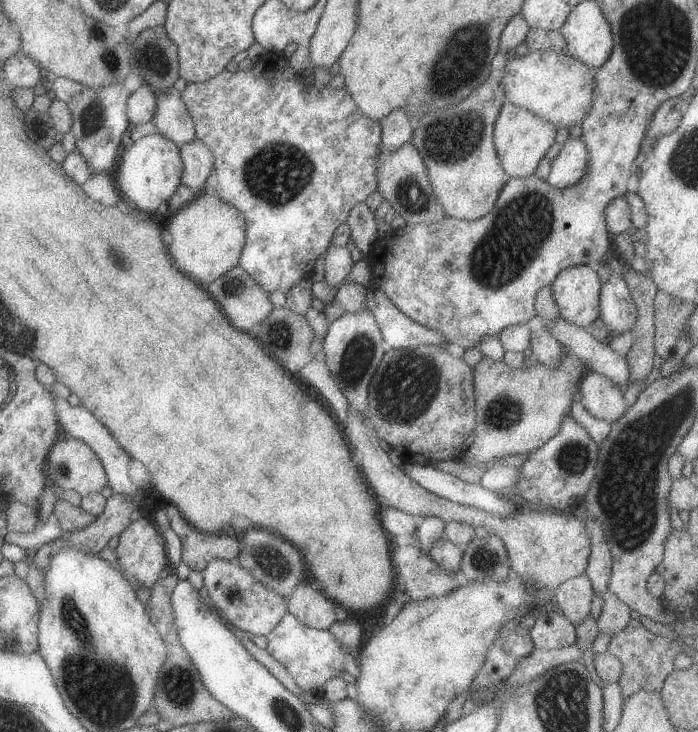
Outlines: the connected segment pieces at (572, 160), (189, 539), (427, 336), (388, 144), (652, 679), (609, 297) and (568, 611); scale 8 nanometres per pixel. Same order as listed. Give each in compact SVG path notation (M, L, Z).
M583 137L567 139L552 162L548 182L554 188L568 188L578 184L588 172L588 148Z
M169 504L164 510L170 526L183 542L183 562L190 569L203 571L211 560L232 560L239 556L241 542L236 539L234 532L202 532L188 522L177 506Z
M370 286L367 289L366 306L374 314L384 340L392 349L441 346L454 356L463 356L464 348L458 344L450 344L442 332L426 328L408 318L393 306L384 292Z
M396 108L381 121L382 140L381 148L386 152L398 150L402 144L412 141L414 136L414 121L408 116L406 110Z
M630 619L630 624L611 638L608 644L608 652L622 663L622 676L619 685L624 700L628 700L632 694L639 690L648 692L661 692L668 676L676 670L674 658L681 652L682 644L673 639L665 639L656 635L649 628L642 626L639 619Z
M612 274L600 293L600 312L603 322L614 336L631 331L638 307L622 275Z
M587 575L565 580L555 591L552 604L559 612L576 626L584 618L588 618L591 610L594 588Z

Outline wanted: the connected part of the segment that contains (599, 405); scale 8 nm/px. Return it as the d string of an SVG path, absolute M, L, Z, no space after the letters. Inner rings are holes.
M587 371L584 378L582 378L578 391L582 393L581 403L591 416L599 420L605 420L608 424L614 424L616 420L620 420L628 407L624 399L625 391L618 388L610 378L606 378L606 376L594 371Z

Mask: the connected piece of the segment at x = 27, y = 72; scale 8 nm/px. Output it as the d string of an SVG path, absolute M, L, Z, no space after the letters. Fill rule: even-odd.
M22 50L6 60L4 72L8 82L14 87L34 88L43 78L42 68Z

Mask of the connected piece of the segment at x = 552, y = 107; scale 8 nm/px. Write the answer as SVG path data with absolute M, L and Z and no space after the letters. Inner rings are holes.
M536 50L536 52L528 51L524 56L510 55L506 61L506 66L504 66L504 71L497 76L504 92L506 92L505 100L509 100L512 104L536 114L538 118L544 118L544 120L552 122L557 129L569 129L576 124L580 124L592 108L594 80L596 80L594 71L564 51L547 50L544 52L543 50Z

